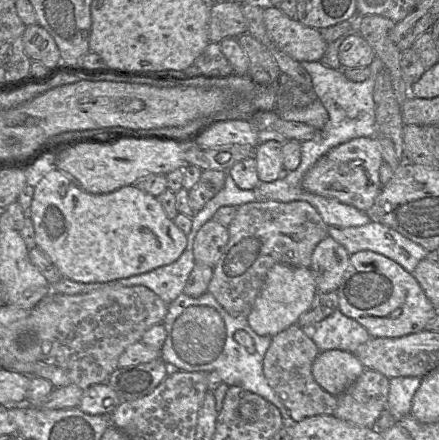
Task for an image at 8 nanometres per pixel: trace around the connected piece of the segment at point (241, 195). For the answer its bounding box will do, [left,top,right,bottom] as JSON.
[51,172,291,423]

